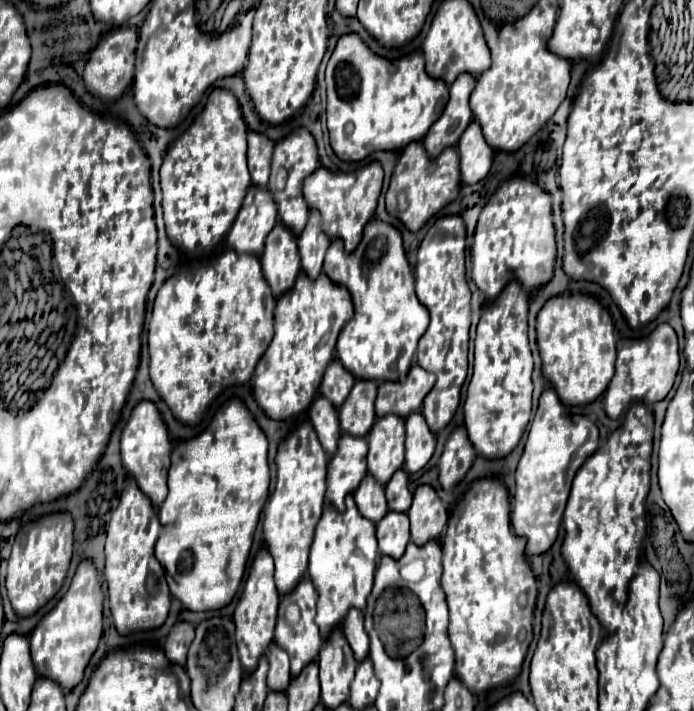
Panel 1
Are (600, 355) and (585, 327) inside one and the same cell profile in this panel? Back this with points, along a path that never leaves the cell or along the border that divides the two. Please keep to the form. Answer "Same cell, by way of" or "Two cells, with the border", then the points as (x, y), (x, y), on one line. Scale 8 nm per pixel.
Same cell, by way of (594, 354)

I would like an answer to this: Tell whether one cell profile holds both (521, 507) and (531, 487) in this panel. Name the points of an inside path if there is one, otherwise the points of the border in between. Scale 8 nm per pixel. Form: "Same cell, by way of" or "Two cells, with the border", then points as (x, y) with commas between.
Same cell, by way of (530, 499)

